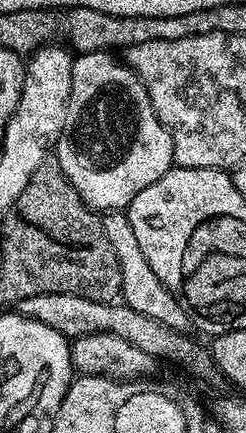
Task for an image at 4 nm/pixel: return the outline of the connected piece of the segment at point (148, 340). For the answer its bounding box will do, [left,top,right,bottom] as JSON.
[16,293,224,387]

